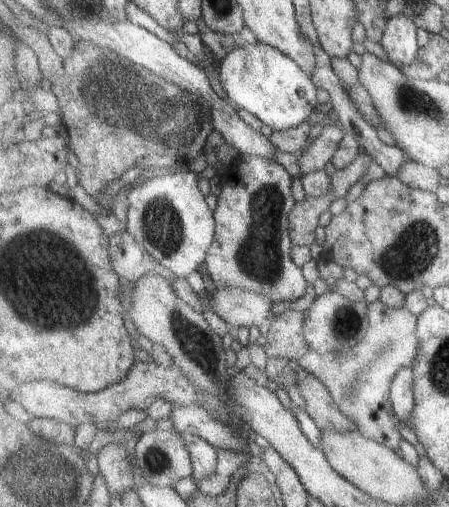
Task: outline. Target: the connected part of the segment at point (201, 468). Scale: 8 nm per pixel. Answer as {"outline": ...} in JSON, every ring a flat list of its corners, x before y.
{"outline":[[184,434,186,445,189,446,190,456,193,459,193,478,196,481,206,479,206,475,216,473,217,457,219,450,204,439]]}

